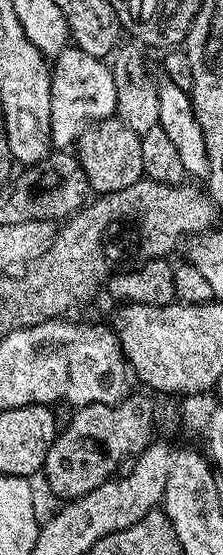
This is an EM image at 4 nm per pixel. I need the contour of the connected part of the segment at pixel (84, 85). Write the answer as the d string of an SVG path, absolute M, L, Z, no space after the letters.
M68 46L54 57L51 78L51 142L56 149L70 149L87 125L97 120L110 120L116 115L117 85L113 82L110 67L102 59L83 53L76 46Z

